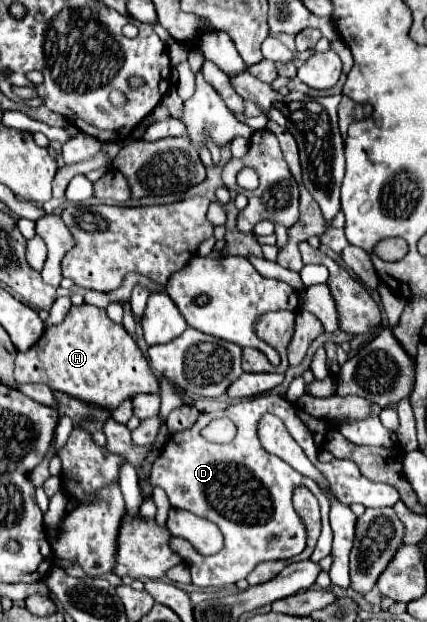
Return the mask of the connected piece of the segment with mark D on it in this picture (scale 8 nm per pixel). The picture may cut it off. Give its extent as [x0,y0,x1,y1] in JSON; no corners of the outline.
[150,393,400,587]

